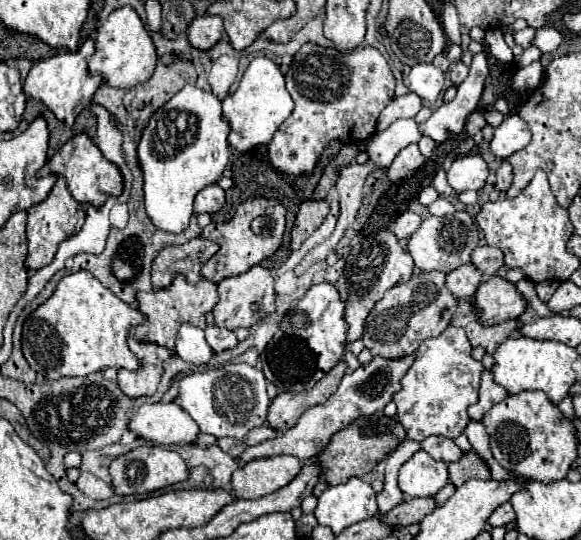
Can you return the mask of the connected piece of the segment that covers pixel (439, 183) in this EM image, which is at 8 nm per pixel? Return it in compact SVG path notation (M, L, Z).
M438 170L438 174L434 176L432 186L434 186L440 194L446 194L446 196L456 196L456 194L454 194L454 190L450 190L450 186L448 186L448 182L446 182L446 172L444 172L444 170Z

